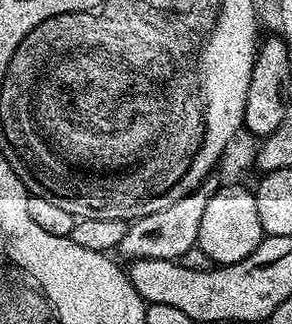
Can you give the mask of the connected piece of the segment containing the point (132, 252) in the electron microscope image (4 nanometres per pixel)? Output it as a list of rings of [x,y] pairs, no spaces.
[[[212,175],[207,177],[201,185],[191,194],[187,194],[171,206],[163,210],[155,210],[155,214],[140,216],[128,225],[126,234],[119,247],[120,254],[126,256],[126,261],[132,262],[139,259],[167,259],[180,261],[181,256],[187,250],[197,246],[199,238],[199,225],[207,202],[217,193],[219,187],[218,177]]]

